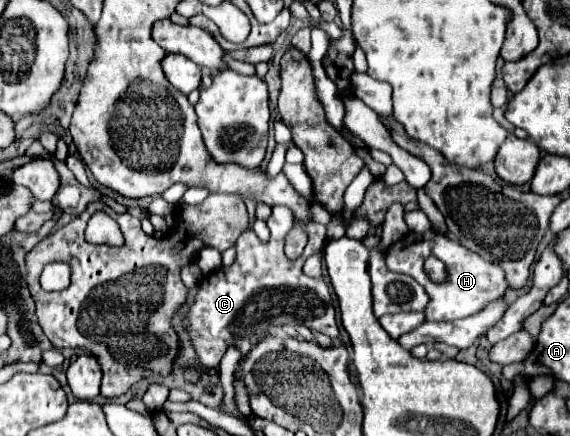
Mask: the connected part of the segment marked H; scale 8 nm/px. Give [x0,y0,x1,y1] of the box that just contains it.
[384,229,508,321]

